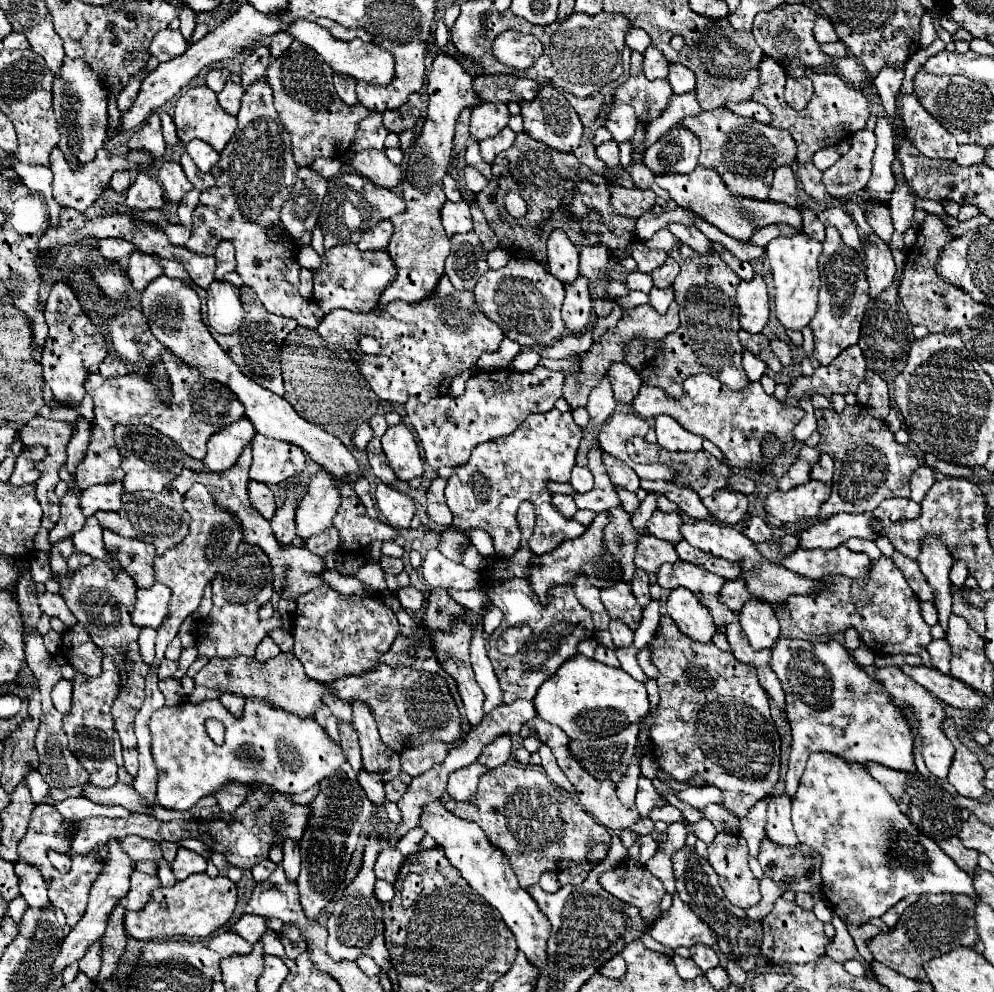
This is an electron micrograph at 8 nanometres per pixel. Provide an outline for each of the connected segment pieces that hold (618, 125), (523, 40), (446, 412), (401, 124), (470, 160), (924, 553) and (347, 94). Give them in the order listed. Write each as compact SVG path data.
M614 104L606 118L606 128L612 132L616 142L630 142L638 126L638 118L628 104Z
M508 30L508 32L502 32L494 40L492 52L496 54L496 58L502 64L528 68L532 62L536 62L540 58L542 48L540 48L540 40L536 40L536 36Z
M536 366L526 374L514 370L474 372L466 382L462 396L438 396L426 404L418 402L416 398L408 398L406 412L420 438L426 462L438 470L440 466L466 464L476 444L508 436L532 412L552 410L554 402L562 398L562 386L564 374L544 366Z
M410 94L408 102L402 108L388 110L388 112L382 114L384 116L384 126L390 132L396 132L396 134L400 134L404 130L410 130L422 118L422 108L424 108L422 94Z
M472 142L472 144L466 148L464 160L466 160L466 164L468 164L468 166L472 166L472 168L480 170L480 172L482 172L486 178L490 178L490 176L492 176L492 170L490 170L490 166L488 166L488 164L482 160L482 156L480 156L478 142Z
M928 540L928 544L924 544L924 548L920 548L918 564L920 564L920 570L926 576L926 580L936 590L934 604L938 608L940 626L946 630L948 618L952 614L952 594L950 594L952 582L948 578L950 566L952 566L952 556L948 556L948 548L944 548L944 544L940 544L940 540Z
M334 74L334 86L336 86L336 92L338 92L340 100L344 100L344 104L348 104L348 106L358 104L358 100L356 100L356 92L354 92L356 80L352 80L350 76Z

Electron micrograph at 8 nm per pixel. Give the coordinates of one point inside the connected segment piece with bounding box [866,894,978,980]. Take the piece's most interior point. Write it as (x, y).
(937, 923)

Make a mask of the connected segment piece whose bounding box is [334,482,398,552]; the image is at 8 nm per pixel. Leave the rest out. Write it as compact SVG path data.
M338 482L342 504L334 516L334 528L340 532L340 544L346 552L362 552L374 540L394 540L396 530L380 520L366 516L366 510L350 484Z

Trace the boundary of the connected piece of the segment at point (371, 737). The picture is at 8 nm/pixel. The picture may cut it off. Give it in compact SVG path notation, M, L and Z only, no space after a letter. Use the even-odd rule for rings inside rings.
M356 702L356 704L352 704L352 712L354 712L352 724L358 732L360 746L362 746L364 770L368 770L372 774L380 774L384 782L398 778L400 756L396 756L392 750L388 750L388 746L380 740L380 734L378 734L370 708L364 702Z

